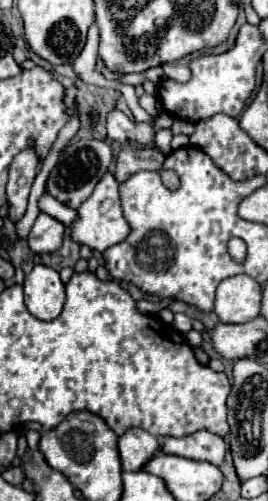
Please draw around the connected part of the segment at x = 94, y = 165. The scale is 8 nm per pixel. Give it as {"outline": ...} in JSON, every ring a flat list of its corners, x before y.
{"outline":[[91,138,91,140,69,142,61,152,59,164,49,174,49,180,47,180,49,194,71,208,79,208,91,196,95,184,105,176,105,172,109,172,111,160,113,160,113,154,105,140]]}

